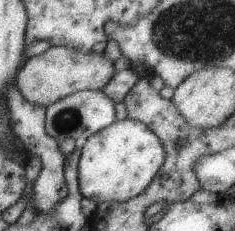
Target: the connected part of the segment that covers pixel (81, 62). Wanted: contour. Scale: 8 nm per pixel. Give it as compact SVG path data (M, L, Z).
M55 46L25 59L16 74L16 86L25 100L47 108L77 91L102 90L114 74L114 62L111 62L105 54L99 56L99 54L84 53L71 47Z

